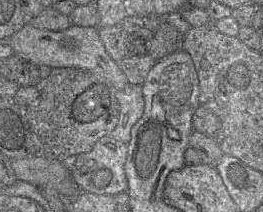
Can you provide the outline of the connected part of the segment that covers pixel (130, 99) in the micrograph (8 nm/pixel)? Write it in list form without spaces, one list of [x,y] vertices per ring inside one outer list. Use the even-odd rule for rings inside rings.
[[[127,85],[116,91],[119,103],[119,119],[114,130],[109,134],[115,140],[128,144],[131,139],[131,128],[143,116],[145,101],[142,85]]]

